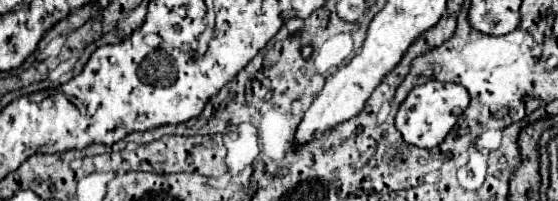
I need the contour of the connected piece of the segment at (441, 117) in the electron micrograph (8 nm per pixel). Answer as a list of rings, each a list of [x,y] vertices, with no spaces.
[[[427,82],[423,86],[417,86],[409,92],[405,102],[401,104],[395,126],[403,134],[403,140],[419,146],[419,148],[435,148],[439,146],[445,136],[451,132],[451,128],[457,124],[459,116],[469,106],[469,92],[461,84],[453,82]]]

